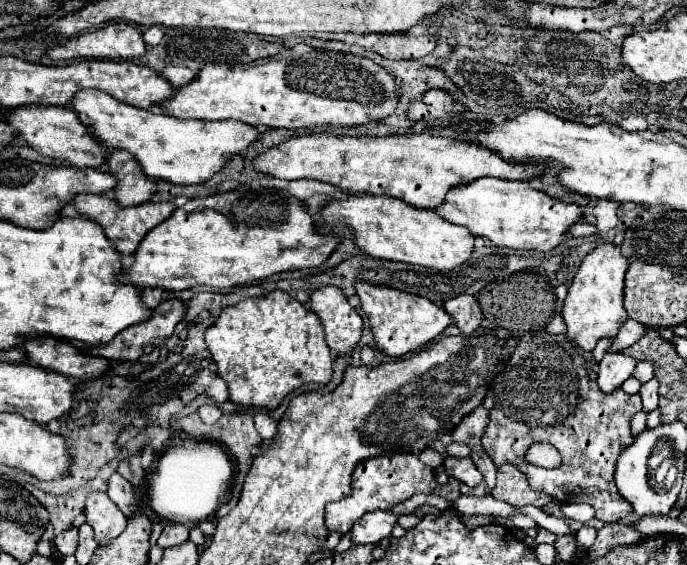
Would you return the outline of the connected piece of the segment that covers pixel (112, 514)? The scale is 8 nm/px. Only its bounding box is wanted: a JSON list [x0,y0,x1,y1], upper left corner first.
[83,492,127,546]

